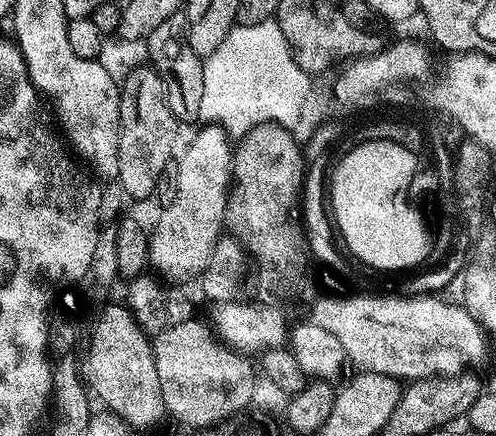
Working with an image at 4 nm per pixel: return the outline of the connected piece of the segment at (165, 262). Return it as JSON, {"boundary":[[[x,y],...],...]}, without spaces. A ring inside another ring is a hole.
{"boundary":[[[205,123],[203,127],[204,129],[185,146],[184,153],[180,156],[180,164],[175,165],[178,195],[168,208],[159,213],[160,221],[157,222],[156,229],[151,229],[150,232],[151,265],[154,268],[156,266],[162,272],[160,274],[172,282],[203,274],[210,262],[210,254],[214,254],[214,246],[226,228],[230,189],[234,184],[234,144],[220,125]]]}

